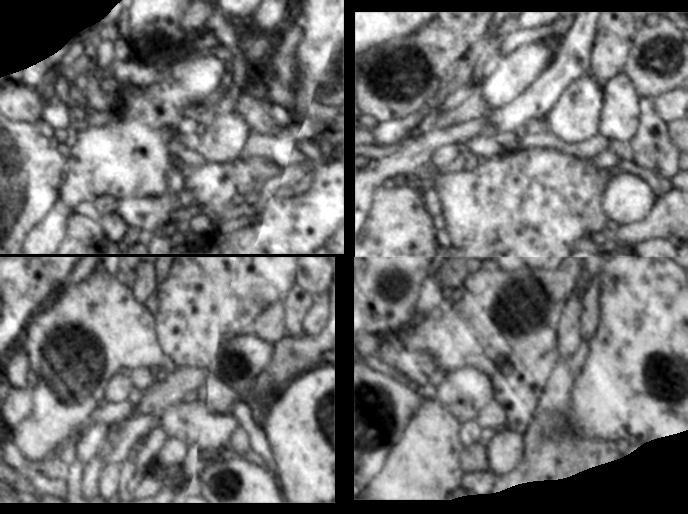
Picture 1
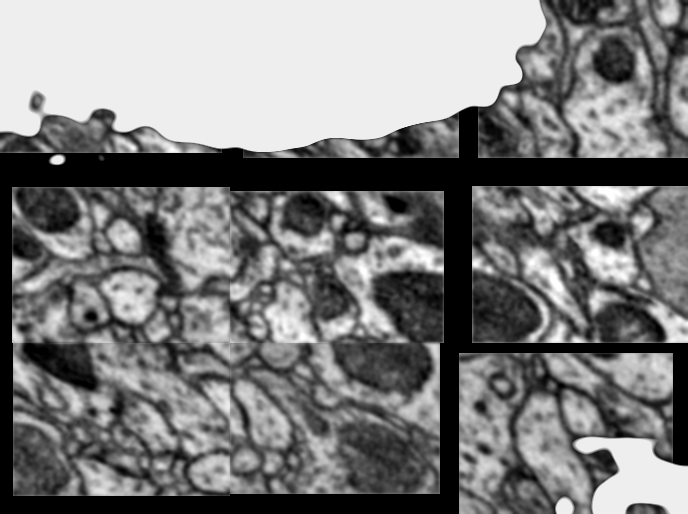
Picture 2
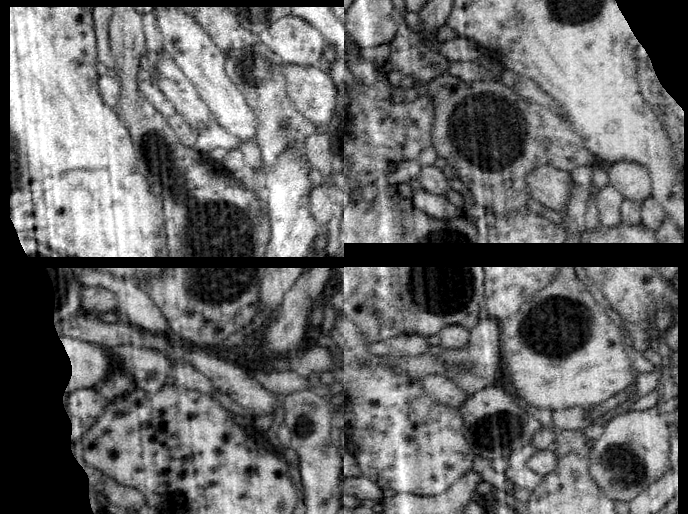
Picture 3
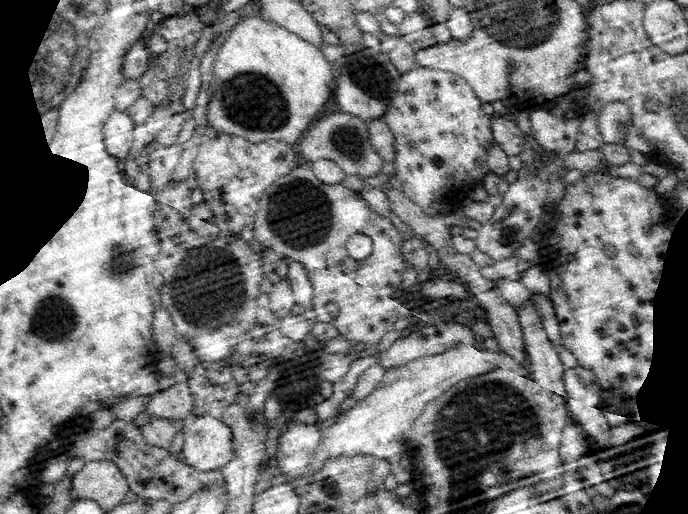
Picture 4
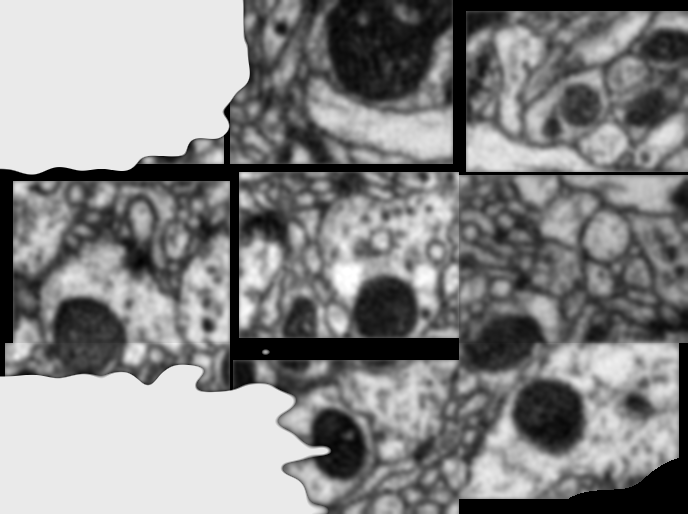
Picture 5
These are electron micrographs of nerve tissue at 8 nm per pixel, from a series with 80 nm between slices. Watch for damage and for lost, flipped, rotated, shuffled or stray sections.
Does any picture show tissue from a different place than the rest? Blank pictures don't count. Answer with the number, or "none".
2

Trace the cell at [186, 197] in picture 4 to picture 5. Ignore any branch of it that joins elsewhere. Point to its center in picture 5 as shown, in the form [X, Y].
[462, 380]

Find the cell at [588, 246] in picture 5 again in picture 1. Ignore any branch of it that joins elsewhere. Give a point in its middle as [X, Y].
[628, 200]

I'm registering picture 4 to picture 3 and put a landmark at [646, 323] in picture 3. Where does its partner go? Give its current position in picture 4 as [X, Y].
[186, 38]

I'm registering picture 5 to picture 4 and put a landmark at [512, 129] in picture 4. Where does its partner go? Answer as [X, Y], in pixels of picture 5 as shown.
[170, 252]

